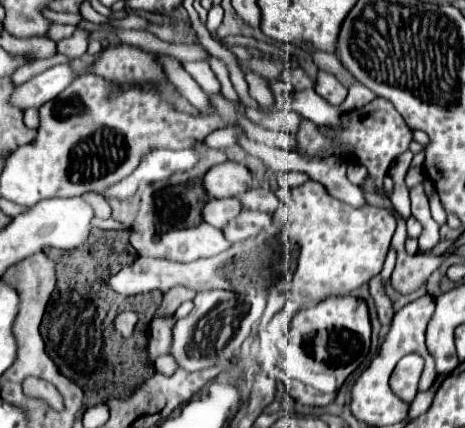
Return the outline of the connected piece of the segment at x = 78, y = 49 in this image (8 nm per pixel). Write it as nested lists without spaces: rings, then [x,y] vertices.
[[[77,29],[73,37],[57,41],[57,53],[65,53],[69,59],[77,59],[87,51],[87,43],[89,43],[89,31],[85,29]]]

